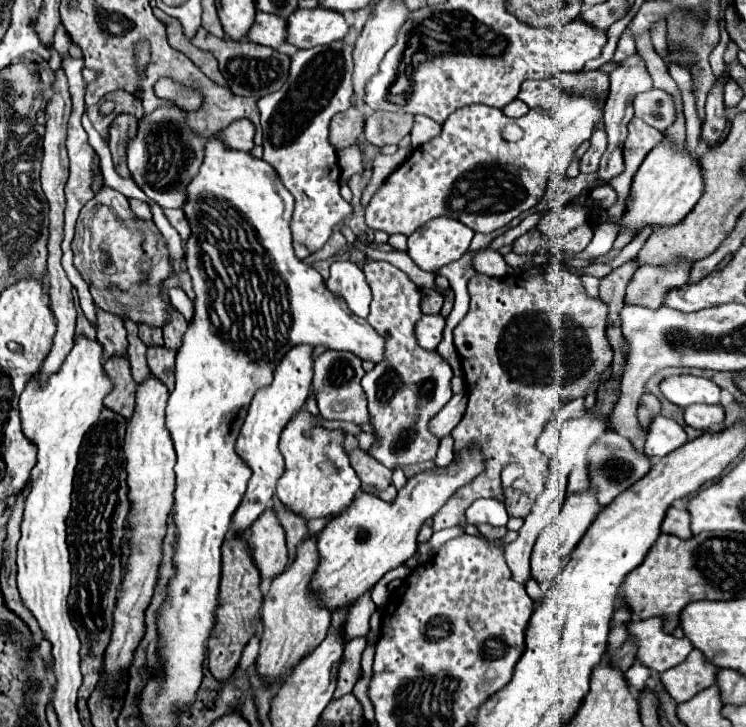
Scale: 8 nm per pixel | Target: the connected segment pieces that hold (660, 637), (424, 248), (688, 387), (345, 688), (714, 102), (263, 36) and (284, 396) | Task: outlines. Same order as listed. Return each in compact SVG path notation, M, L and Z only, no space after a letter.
M646 618L632 622L628 632L638 640L638 660L648 668L664 672L684 662L686 656L694 650L688 638L676 638L664 632L664 622L660 618Z
M432 218L408 236L408 256L428 272L458 260L470 246L474 232L452 218Z
M670 376L660 384L662 394L676 406L720 404L720 386L698 376Z
M358 636L354 640L348 642L342 662L340 662L340 670L338 670L338 686L334 690L334 698L342 698L344 694L352 692L354 684L360 678L360 660L362 660L362 652L366 648L366 636Z
M726 66L722 78L718 78L706 98L706 118L702 122L702 136L708 144L714 144L724 126L726 126L726 116L724 116L724 100L722 100L722 94L724 94L724 88L726 84L730 82L730 68Z
M258 12L256 22L248 32L248 40L270 48L280 48L282 44L286 44L286 34L288 34L286 18L280 18L278 14Z
M294 346L282 362L274 370L274 380L268 388L256 392L252 406L248 410L248 418L242 426L242 432L236 442L236 452L242 460L252 468L252 478L248 482L248 490L234 514L234 530L244 532L250 524L268 508L268 502L274 496L276 480L284 473L284 458L278 450L278 440L284 426L290 422L292 414L296 414L310 394L312 384L312 346Z

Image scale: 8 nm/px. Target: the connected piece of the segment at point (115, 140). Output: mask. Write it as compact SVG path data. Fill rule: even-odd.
M126 112L116 114L114 122L110 124L110 144L108 146L112 152L114 168L122 178L132 178L132 174L128 174L126 148L128 148L128 142L136 136L136 130L138 130L138 118Z

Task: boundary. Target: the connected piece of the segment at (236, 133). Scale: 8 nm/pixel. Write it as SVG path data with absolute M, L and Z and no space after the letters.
M242 118L240 122L232 122L232 126L222 130L222 138L226 146L236 148L236 150L252 150L254 148L254 134L256 128L248 118Z

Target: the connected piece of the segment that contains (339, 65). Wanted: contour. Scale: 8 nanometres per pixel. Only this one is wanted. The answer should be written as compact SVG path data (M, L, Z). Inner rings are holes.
M334 42L330 46L316 46L316 62L312 64L314 50L298 50L292 56L290 76L284 82L284 86L278 92L272 92L268 96L262 96L258 100L260 108L260 122L264 130L264 160L270 162L276 172L280 174L284 186L292 192L296 198L296 210L292 218L292 236L294 242L302 244L306 250L316 252L320 250L326 240L330 238L336 224L344 222L348 216L352 216L352 206L340 196L340 164L336 150L328 142L328 124L336 112L342 112L350 108L350 96L352 96L352 46L346 42Z

